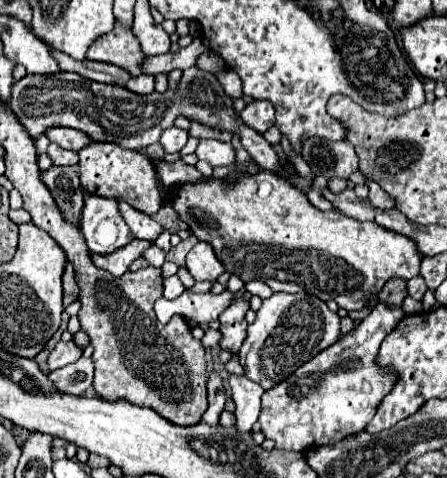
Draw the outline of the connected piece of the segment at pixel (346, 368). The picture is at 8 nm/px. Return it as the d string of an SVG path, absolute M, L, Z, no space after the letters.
M380 302L354 334L342 336L342 340L300 366L282 380L282 384L266 390L262 394L262 412L258 418L266 438L274 440L276 448L304 452L314 446L336 444L346 436L362 432L370 418L374 418L378 400L394 386L396 372L392 368L374 366L374 356L384 336L390 334L402 318L402 308Z

